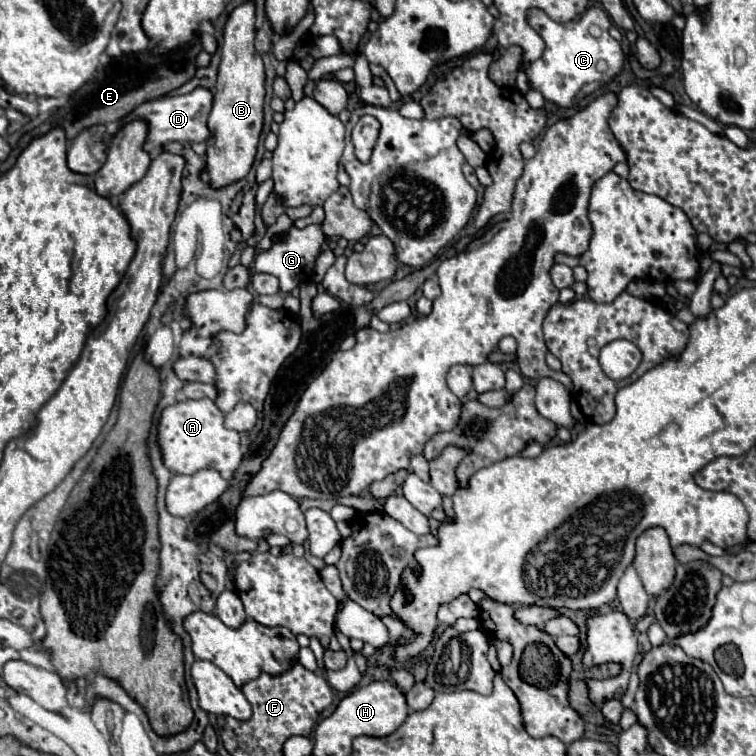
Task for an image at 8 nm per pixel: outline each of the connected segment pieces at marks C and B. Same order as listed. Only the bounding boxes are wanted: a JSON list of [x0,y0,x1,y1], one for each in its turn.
[[528,7,624,108],[206,2,264,188]]

